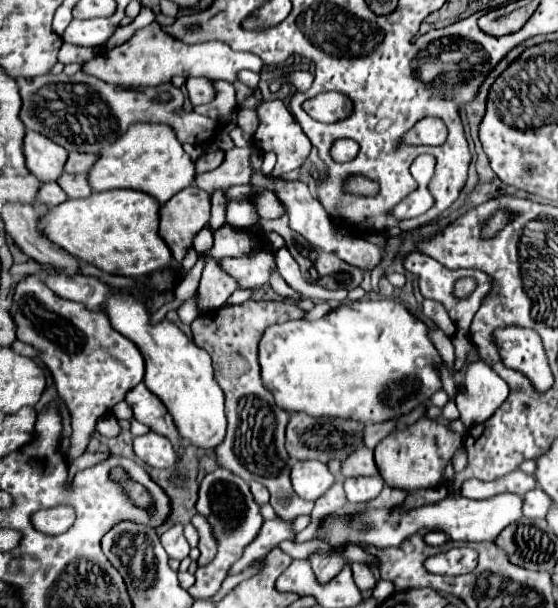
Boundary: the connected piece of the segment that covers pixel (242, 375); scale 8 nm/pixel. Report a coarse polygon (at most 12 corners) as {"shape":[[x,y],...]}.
{"shape":[[250,298],[200,314],[228,432],[218,464],[270,490],[284,522],[310,514],[290,486],[288,414],[260,382],[270,324],[294,302]]}

